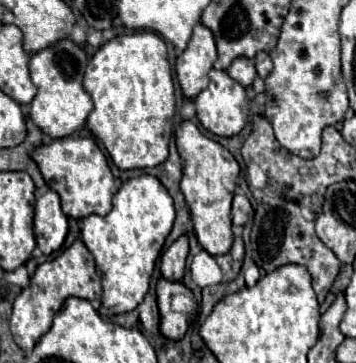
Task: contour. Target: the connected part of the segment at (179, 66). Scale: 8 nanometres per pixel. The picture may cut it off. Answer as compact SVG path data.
M203 23L195 25L187 49L177 57L175 63L177 79L185 97L195 99L209 85L205 83L205 79L209 81L209 69L213 67L215 59L217 47L211 29L207 29Z

